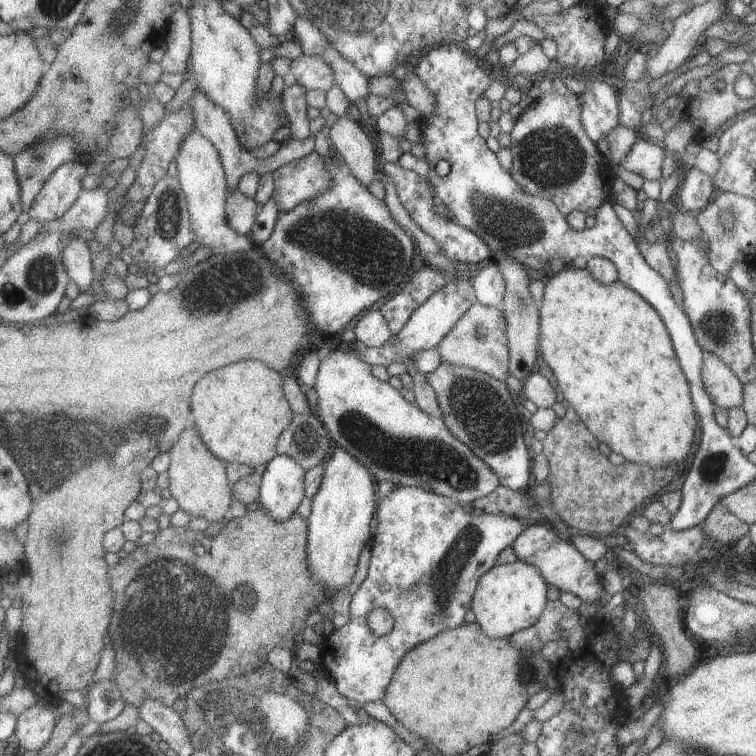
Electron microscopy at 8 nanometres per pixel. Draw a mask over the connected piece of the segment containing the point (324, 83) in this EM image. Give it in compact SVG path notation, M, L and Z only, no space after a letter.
M303 53L298 58L291 60L291 72L302 86L308 90L332 90L338 85L336 72L328 64L326 58L318 56L308 56Z

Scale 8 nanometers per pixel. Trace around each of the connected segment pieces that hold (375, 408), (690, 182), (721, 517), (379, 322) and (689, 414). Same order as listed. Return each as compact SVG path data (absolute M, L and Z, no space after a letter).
M347 345L332 351L321 361L315 389L320 417L329 428L335 444L355 454L378 480L390 480L397 486L422 486L464 504L490 496L500 485L499 475L492 470L492 466L448 428L442 414L432 416L417 402L410 402L396 386L378 378L372 372L370 362L360 358L360 354Z
M688 163L680 184L680 202L684 211L696 214L711 203L715 187L713 178L700 168Z
M718 502L705 518L704 532L708 538L721 548L728 547L728 544L748 534L749 524L740 520L738 516L728 512L722 502Z
M380 309L368 311L355 326L355 334L368 347L381 347L395 336L390 321Z
M568 265L559 273L545 279L544 285L542 308L540 308L540 318L542 319L540 334L542 335L544 362L548 364L552 373L556 376L559 390L570 406L576 410L576 414L586 425L586 428L592 432L599 442L604 442L612 451L622 454L626 461L646 464L653 468L680 466L690 454L690 448L694 446L694 438L696 438L694 432L698 428L698 420L696 419L696 409L690 394L690 385L678 362L670 333L656 309L647 300L644 300L640 294L628 288L619 280L608 285L600 284L600 282L594 280L587 268L581 269Z

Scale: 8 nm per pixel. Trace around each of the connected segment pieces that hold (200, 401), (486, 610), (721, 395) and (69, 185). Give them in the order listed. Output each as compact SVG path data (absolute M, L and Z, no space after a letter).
M242 360L228 368L216 370L200 380L194 394L194 414L196 426L204 438L204 442L212 452L229 464L238 462L250 466L262 466L271 463L279 454L278 446L284 431L295 421L295 410L288 400L286 390L286 373L270 368L258 360Z
M516 559L514 562L492 567L487 572L476 592L472 610L490 638L508 639L512 634L526 630L539 621L549 601L548 586L538 568Z
M703 352L702 382L715 406L730 410L740 408L744 402L743 382L712 352Z
M70 162L62 165L58 172L48 182L46 182L46 188L40 192L40 196L36 198L34 202L34 208L30 213L31 219L38 220L38 222L49 223L52 221L60 220L64 218L68 211L78 202L84 186L84 178L88 174L88 162Z

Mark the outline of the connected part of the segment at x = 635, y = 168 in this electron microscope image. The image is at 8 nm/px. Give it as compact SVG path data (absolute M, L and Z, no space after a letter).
M639 133L636 142L632 144L632 150L628 150L628 156L619 166L639 174L645 180L659 181L662 178L662 162L667 155L663 145L656 144Z

